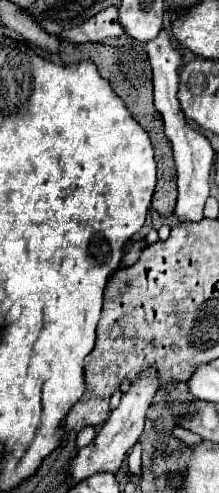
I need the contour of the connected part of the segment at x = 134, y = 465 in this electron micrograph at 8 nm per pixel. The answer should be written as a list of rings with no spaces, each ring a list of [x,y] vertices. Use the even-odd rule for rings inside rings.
[[[136,443],[132,453],[128,455],[128,471],[134,477],[140,477],[140,453],[142,453],[142,447],[140,447],[140,443]]]

